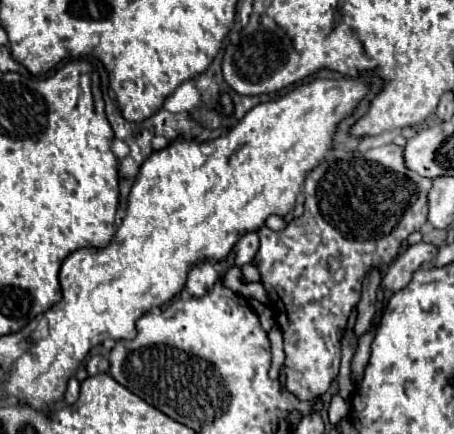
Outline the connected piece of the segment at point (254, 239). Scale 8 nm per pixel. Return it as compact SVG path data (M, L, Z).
M247 232L247 234L243 234L241 240L237 242L235 264L241 268L243 264L253 262L257 250L259 250L259 236L257 236L257 232Z

